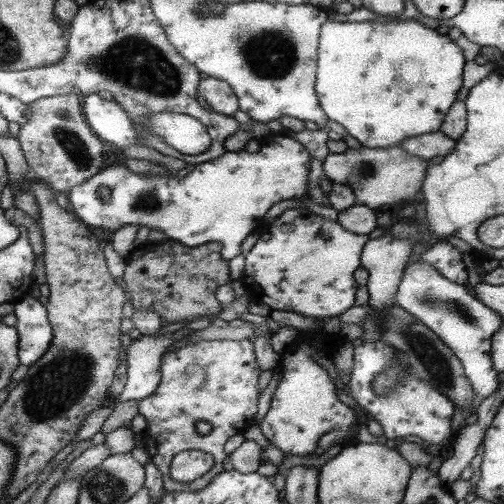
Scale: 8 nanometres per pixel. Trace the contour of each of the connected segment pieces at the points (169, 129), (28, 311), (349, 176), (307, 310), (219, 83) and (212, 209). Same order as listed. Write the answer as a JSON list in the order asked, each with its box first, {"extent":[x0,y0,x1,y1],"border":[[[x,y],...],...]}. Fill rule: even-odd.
[{"extent":[149,112,212,154],"border":[[[158,112],[149,117],[150,130],[184,154],[200,154],[212,144],[210,133],[196,117],[180,112]]]},{"extent":[15,296,55,367],"border":[[[26,296],[24,300],[15,305],[15,314],[19,319],[17,324],[20,336],[21,364],[28,367],[44,358],[48,350],[52,348],[55,340],[53,328],[47,305],[39,299]]]},{"extent":[323,145,430,209],"border":[[[397,145],[384,148],[347,147],[340,154],[330,152],[323,162],[324,177],[334,184],[344,184],[352,190],[364,206],[371,209],[390,205],[396,207],[406,202],[412,203],[414,196],[422,188],[424,175],[430,162],[408,154],[404,148]]]},{"extent":[241,208,368,317],"border":[[[291,208],[278,216],[266,232],[245,256],[245,267],[241,279],[245,292],[252,298],[268,304],[272,310],[291,311],[304,317],[338,317],[354,307],[354,295],[358,284],[354,271],[361,266],[361,254],[368,242],[368,235],[350,232],[338,221],[332,221],[307,209]]]},{"extent":[200,76,238,115],"border":[[[204,76],[200,79],[200,96],[220,115],[234,114],[238,110],[238,99],[234,89],[225,80]]]},{"extent":[69,133,311,260],"border":[[[271,133],[262,141],[257,152],[248,152],[246,149],[237,151],[226,150],[222,156],[214,160],[195,165],[196,170],[188,178],[172,178],[172,176],[156,176],[148,178],[134,172],[121,164],[114,164],[100,174],[92,177],[84,184],[74,187],[69,193],[69,200],[73,204],[76,214],[84,222],[92,226],[118,229],[132,223],[140,223],[165,232],[170,239],[182,241],[188,246],[198,246],[204,243],[222,243],[222,253],[230,260],[241,254],[242,241],[252,232],[256,221],[263,218],[264,214],[272,208],[273,204],[281,200],[298,199],[308,196],[308,174],[310,174],[311,154],[294,137],[283,133]],[[102,188],[110,188],[112,196],[110,201],[104,202],[100,196]]]}]

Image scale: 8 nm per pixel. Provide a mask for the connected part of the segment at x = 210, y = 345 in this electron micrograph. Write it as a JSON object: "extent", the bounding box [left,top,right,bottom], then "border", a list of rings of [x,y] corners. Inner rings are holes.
{"extent":[140,340,262,492],"border":[[[204,340],[189,344],[185,348],[167,353],[163,364],[163,382],[158,393],[150,398],[140,400],[140,414],[147,418],[148,425],[144,436],[144,444],[150,458],[156,462],[164,473],[165,488],[168,491],[196,492],[208,485],[216,474],[222,470],[222,462],[226,458],[224,444],[228,438],[235,434],[243,434],[246,427],[257,423],[256,411],[259,410],[258,379],[262,371],[259,370],[259,362],[254,358],[255,344],[250,340],[236,342],[236,340]],[[199,420],[209,422],[212,430],[207,435],[200,435],[196,431]],[[188,450],[200,450],[210,454],[213,465],[206,474],[196,478],[192,482],[180,482],[172,477],[172,466],[176,456],[180,452]]]}

